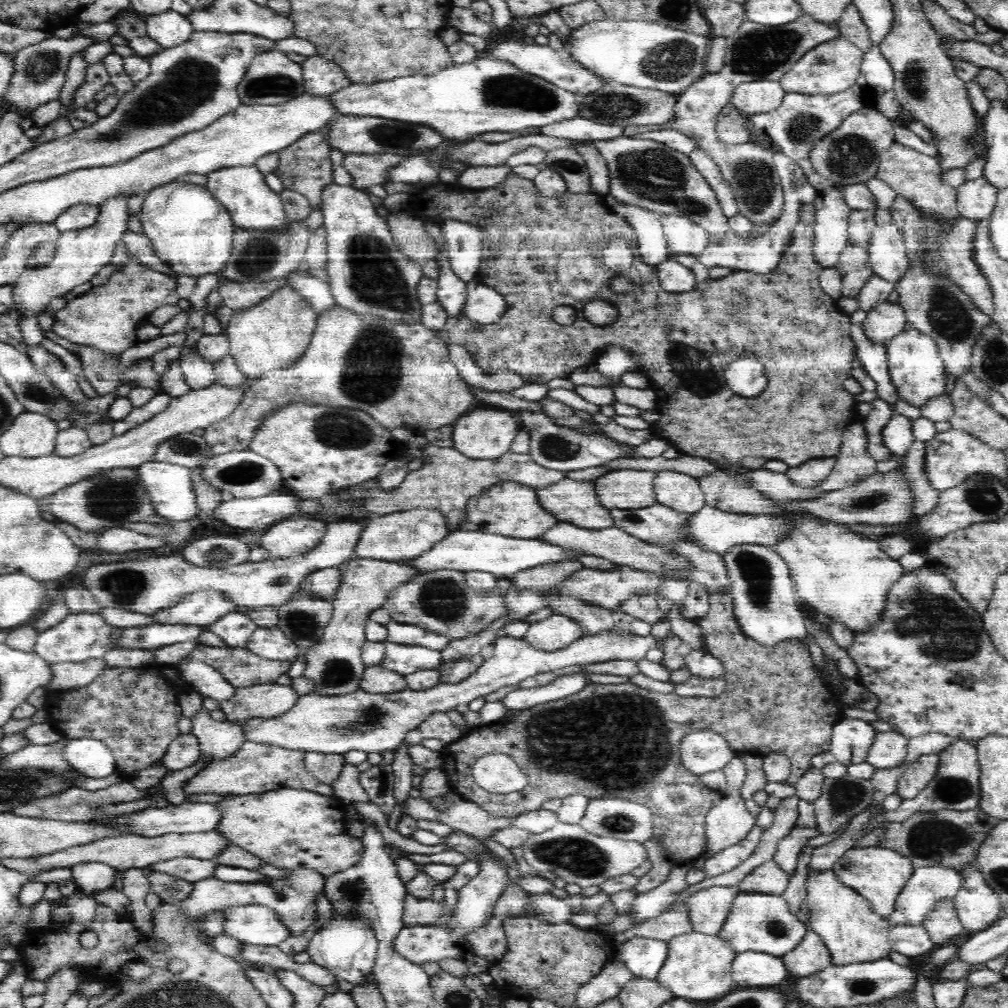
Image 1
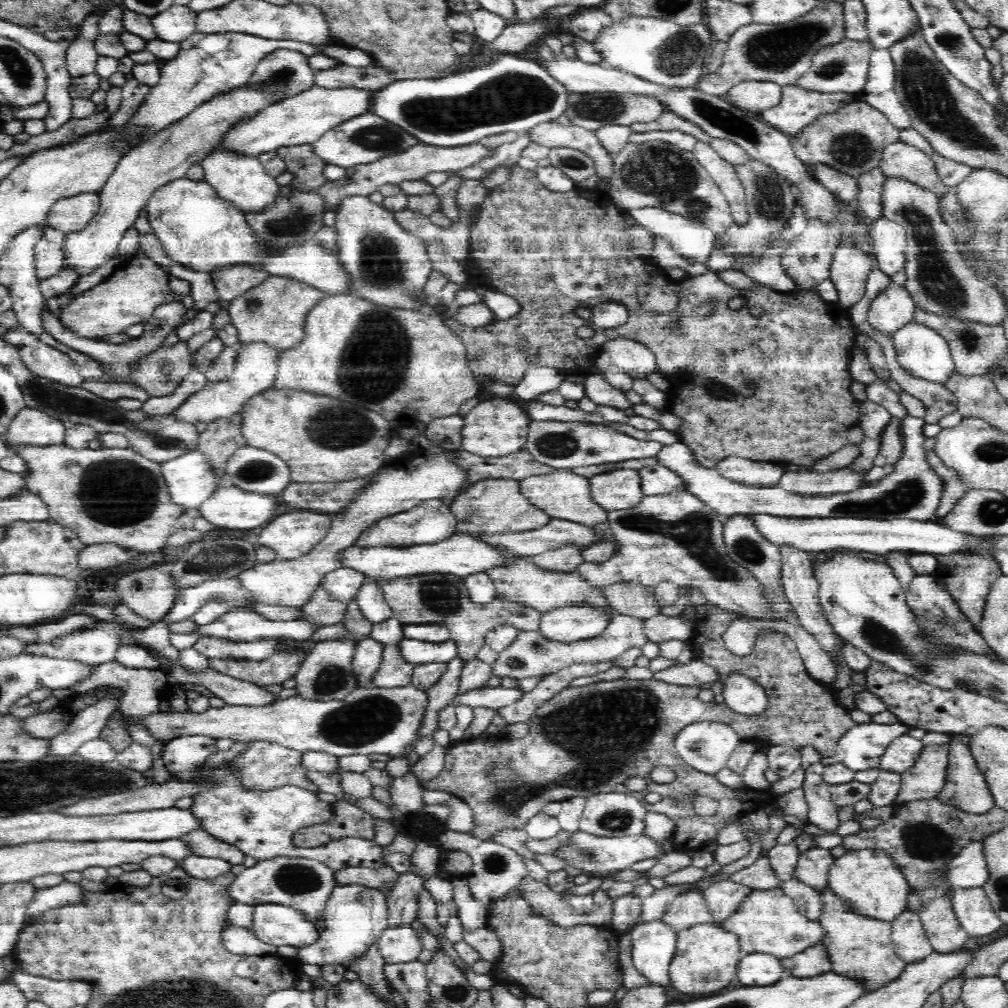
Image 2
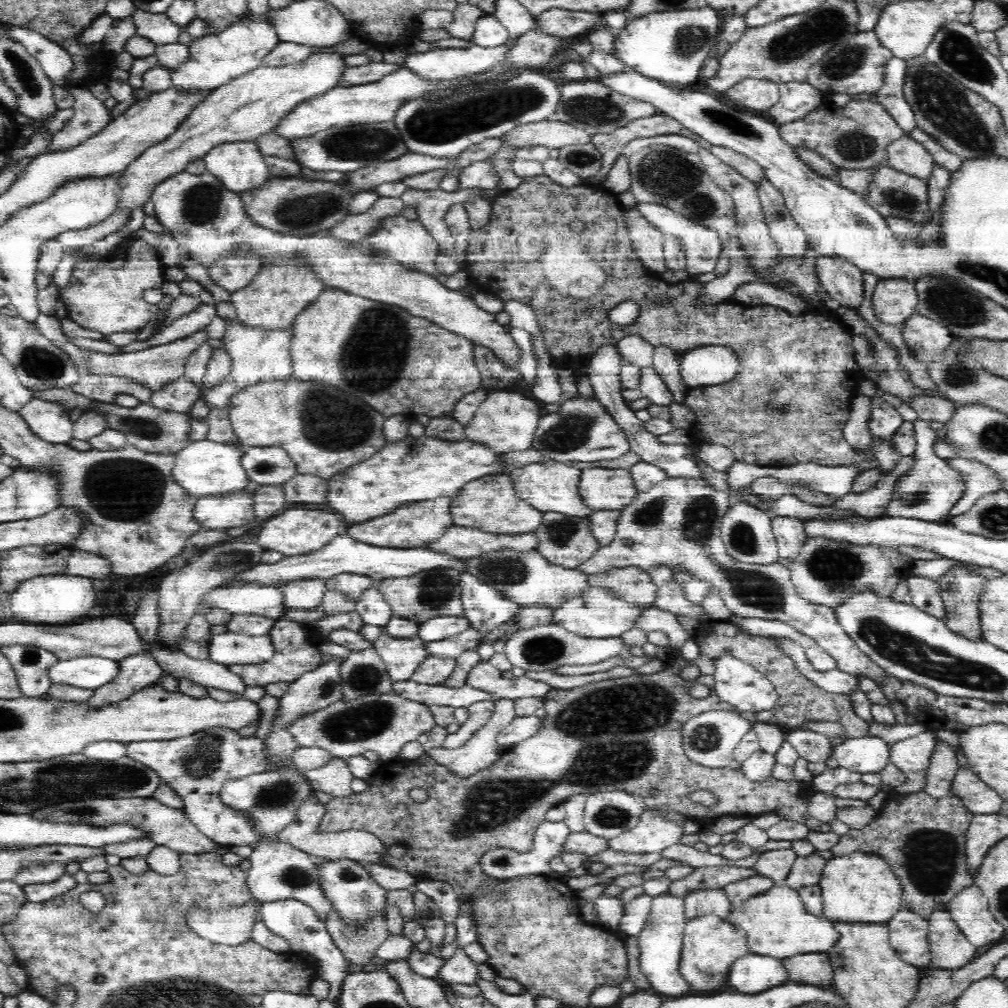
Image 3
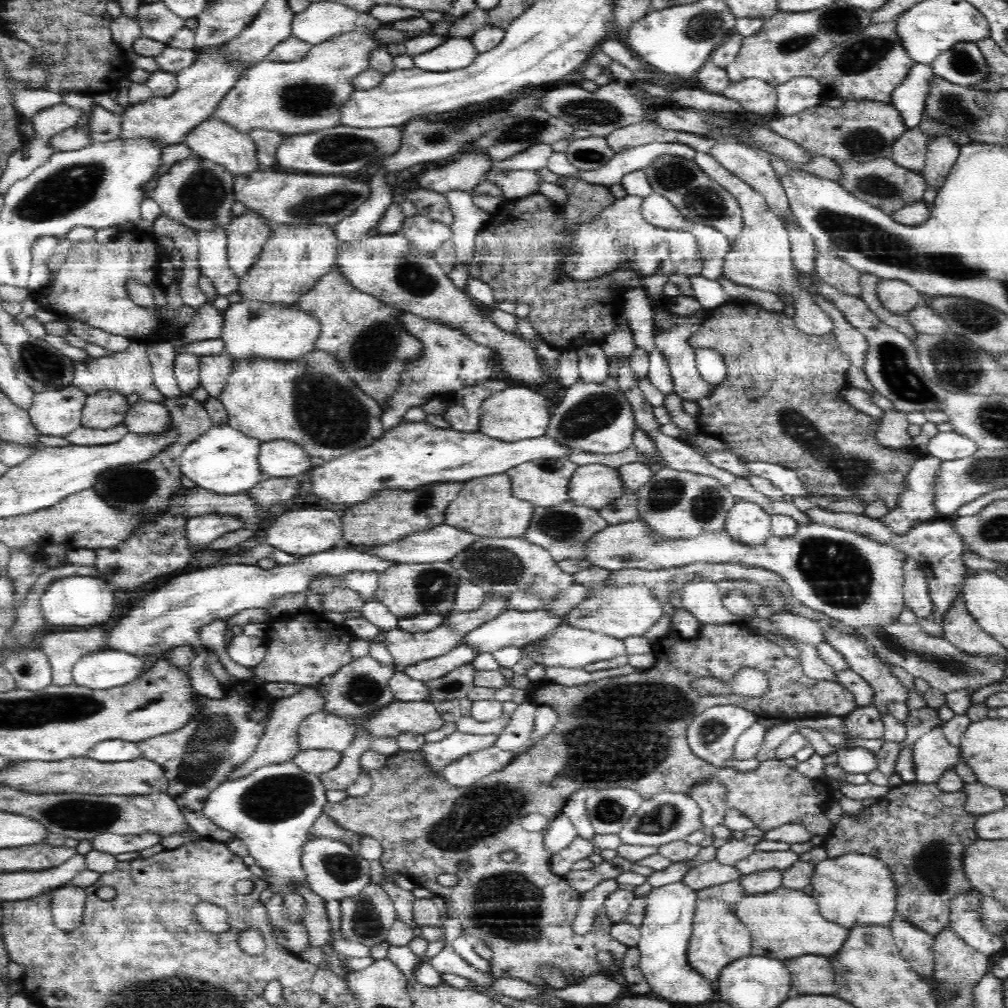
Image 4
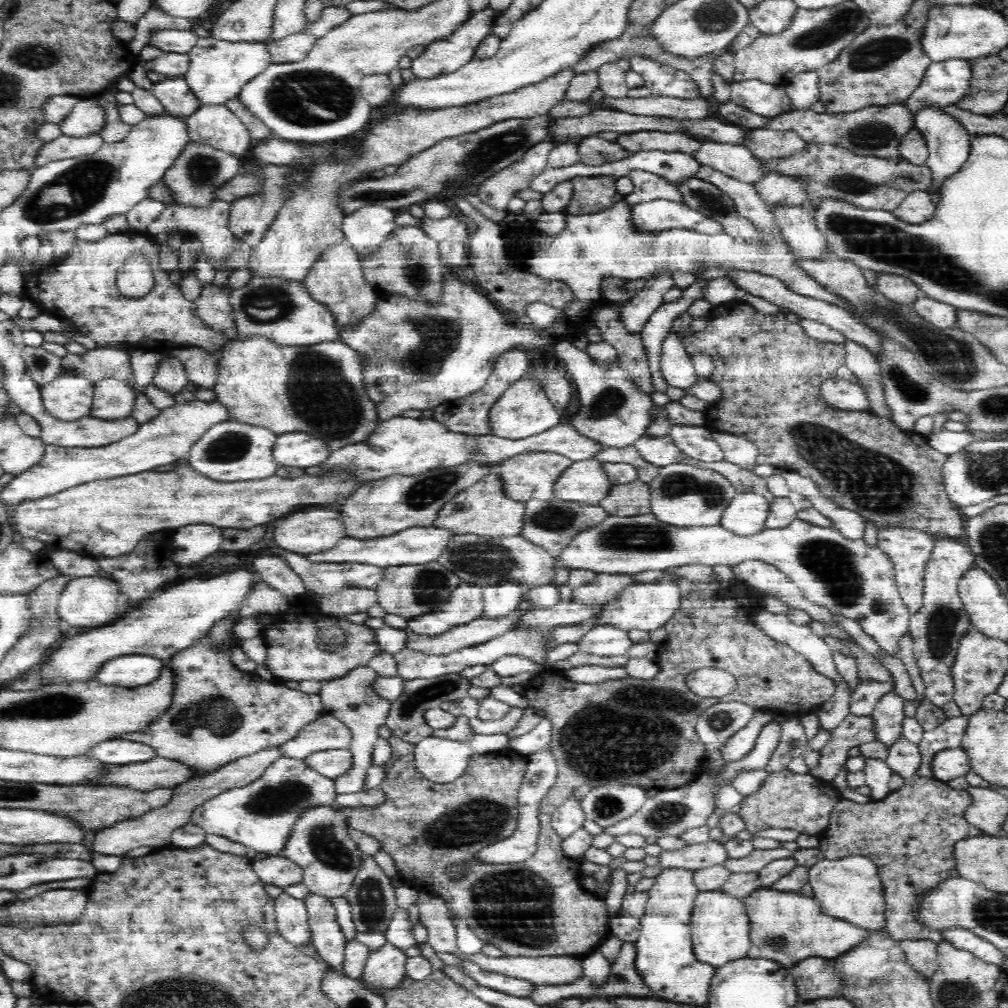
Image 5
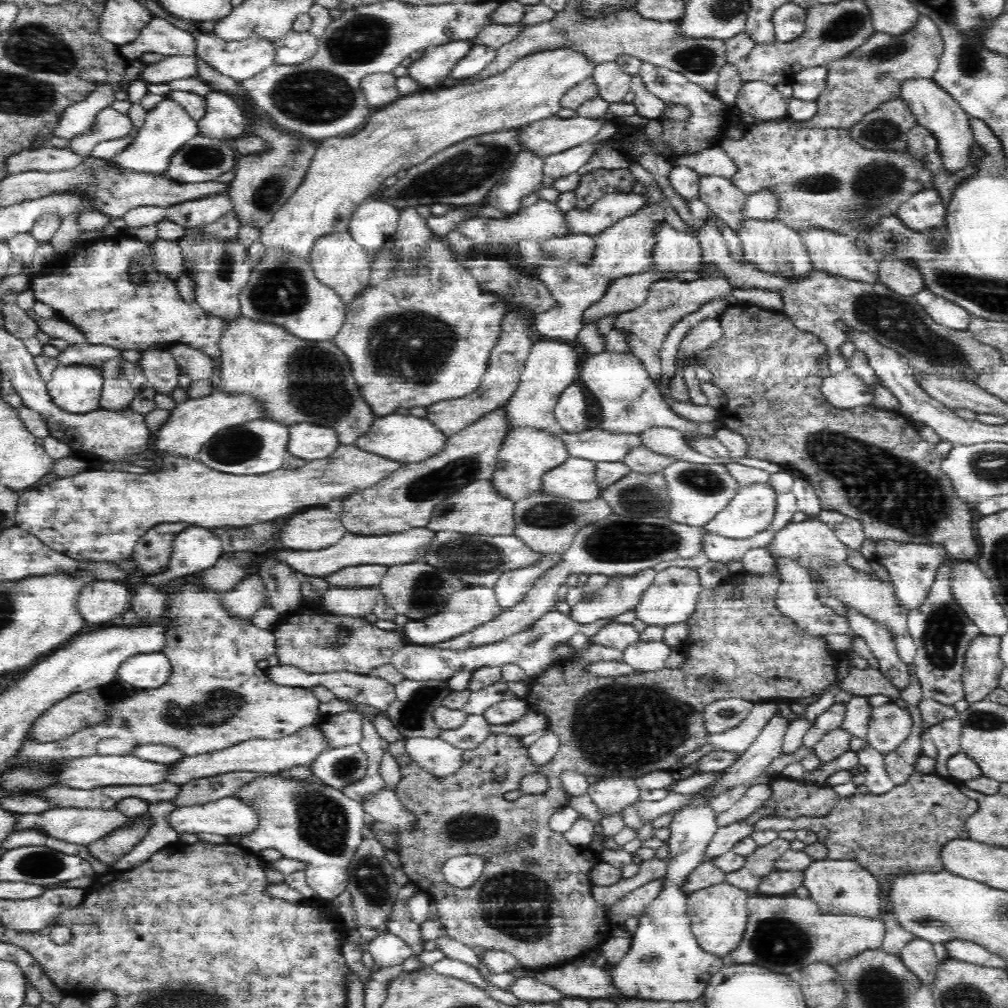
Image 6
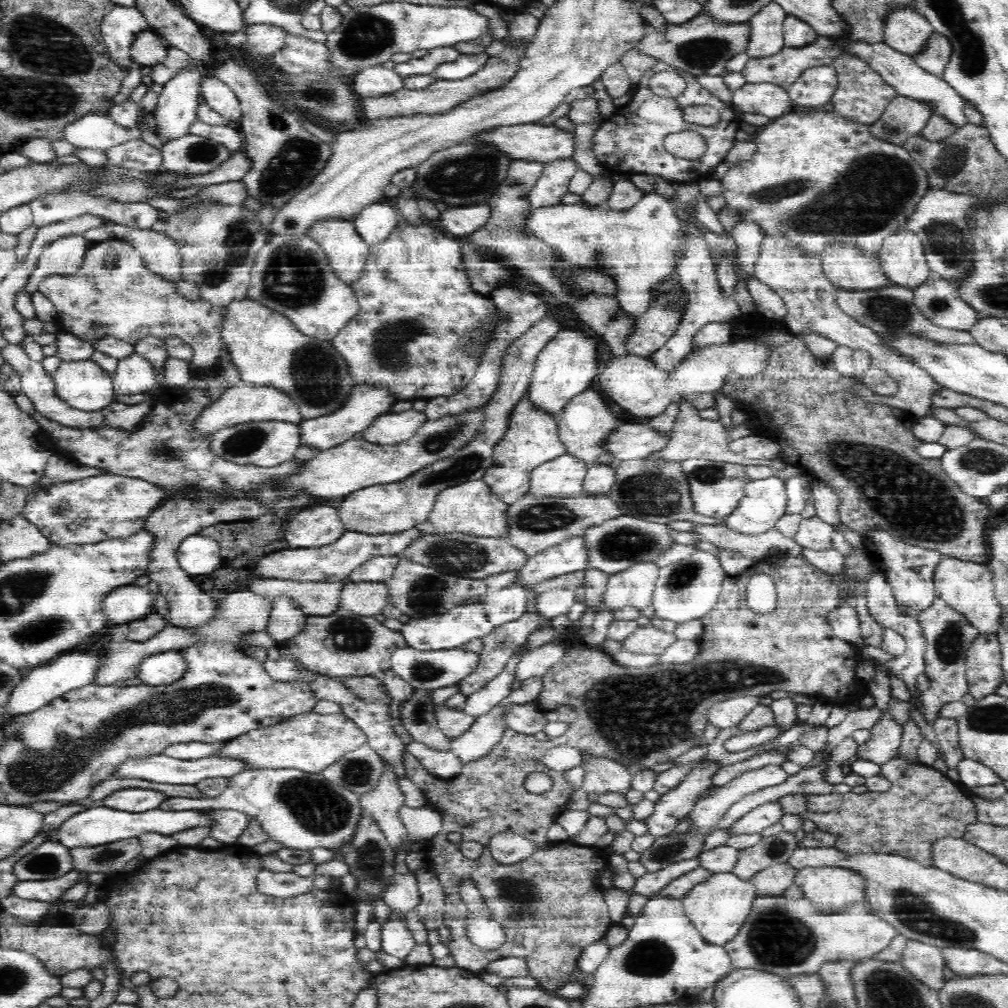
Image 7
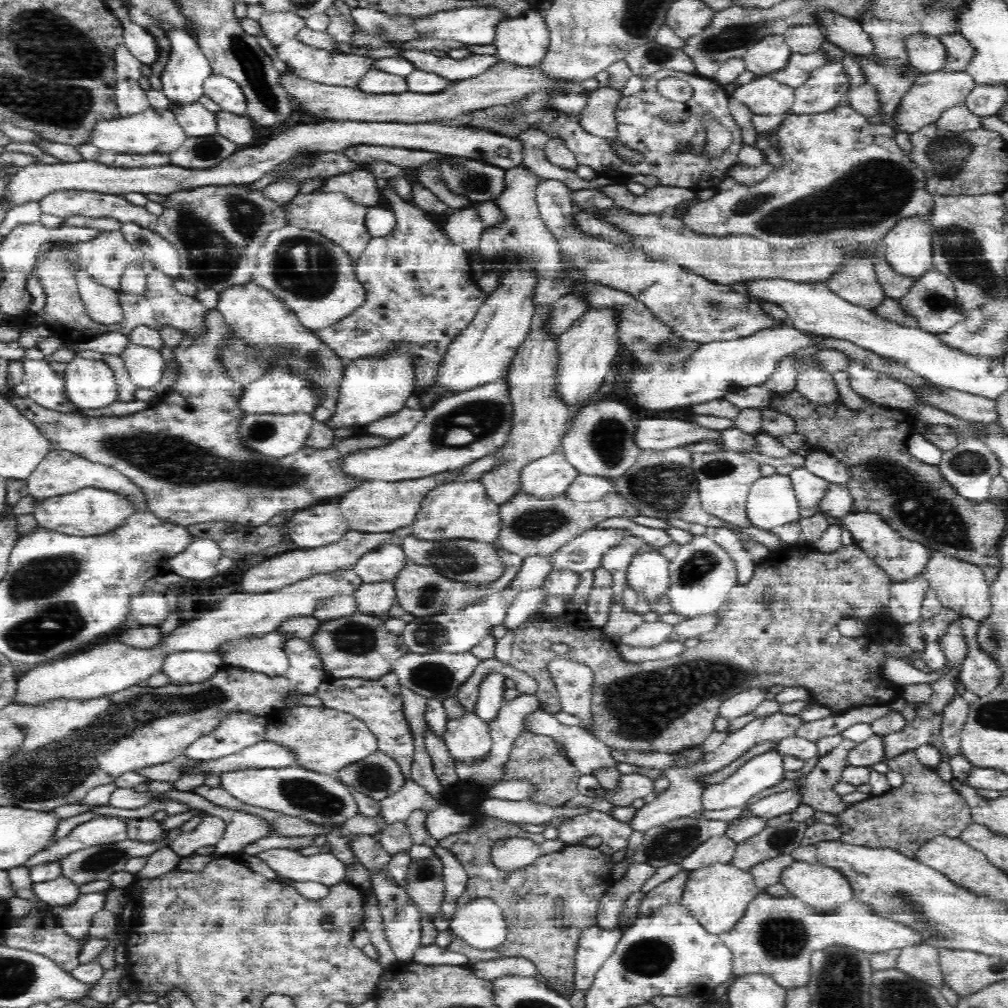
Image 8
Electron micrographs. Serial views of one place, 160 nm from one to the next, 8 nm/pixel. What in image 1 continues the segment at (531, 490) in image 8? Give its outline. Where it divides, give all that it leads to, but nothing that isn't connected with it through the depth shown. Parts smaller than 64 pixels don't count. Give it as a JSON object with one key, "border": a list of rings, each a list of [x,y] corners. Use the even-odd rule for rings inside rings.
{"border":[[[624,469],[612,471],[594,480],[598,501],[609,509],[631,510],[633,508],[646,508],[657,502],[654,493],[654,478],[656,473],[648,469]]]}

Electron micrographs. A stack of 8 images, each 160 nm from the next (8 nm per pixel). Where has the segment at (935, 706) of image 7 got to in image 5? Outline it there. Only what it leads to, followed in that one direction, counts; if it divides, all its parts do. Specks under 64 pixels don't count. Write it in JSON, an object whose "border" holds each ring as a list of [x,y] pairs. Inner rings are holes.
{"border":[[[936,538],[935,550],[926,567],[922,606],[909,618],[912,652],[926,686],[925,699],[939,707],[954,700],[955,680],[952,669],[959,642],[970,629],[974,629],[959,597],[960,578],[972,566],[973,554],[965,542]]]}

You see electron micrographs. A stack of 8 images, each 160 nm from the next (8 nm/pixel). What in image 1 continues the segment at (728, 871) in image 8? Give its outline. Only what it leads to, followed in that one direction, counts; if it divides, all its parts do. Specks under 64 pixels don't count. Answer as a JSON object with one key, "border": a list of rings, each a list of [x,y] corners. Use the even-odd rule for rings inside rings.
{"border":[[[693,930],[667,941],[668,954],[655,978],[669,988],[674,997],[682,997],[695,1002],[706,1002],[727,995],[736,986],[731,977],[731,966],[737,951],[717,934]]]}

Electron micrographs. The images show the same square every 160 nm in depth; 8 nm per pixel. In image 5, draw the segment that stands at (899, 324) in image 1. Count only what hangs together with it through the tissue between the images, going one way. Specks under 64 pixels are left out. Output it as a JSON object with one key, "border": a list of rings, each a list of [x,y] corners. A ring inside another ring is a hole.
{"border":[[[881,272],[877,276],[877,289],[886,297],[892,298],[892,301],[913,304],[917,298],[926,296],[922,289],[915,281],[910,280],[906,276],[900,276],[894,272]]]}

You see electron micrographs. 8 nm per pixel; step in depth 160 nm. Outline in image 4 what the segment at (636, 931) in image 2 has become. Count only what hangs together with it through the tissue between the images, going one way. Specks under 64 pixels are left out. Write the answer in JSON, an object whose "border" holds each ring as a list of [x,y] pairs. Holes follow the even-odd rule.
{"border":[[[672,880],[668,884],[653,887],[644,896],[647,906],[639,927],[641,937],[636,946],[640,953],[639,969],[652,987],[652,992],[670,1002],[706,1004],[714,998],[715,980],[694,968],[688,958],[693,917],[699,900],[697,896],[698,891],[690,888],[683,880]]]}

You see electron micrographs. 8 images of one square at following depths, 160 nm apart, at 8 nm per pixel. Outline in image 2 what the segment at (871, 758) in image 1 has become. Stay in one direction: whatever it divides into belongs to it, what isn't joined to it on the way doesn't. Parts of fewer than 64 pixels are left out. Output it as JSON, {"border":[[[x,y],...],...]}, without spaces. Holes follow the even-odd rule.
{"border":[[[908,734],[899,736],[886,747],[877,768],[879,771],[906,772],[908,768],[914,766],[924,747],[921,740]]]}

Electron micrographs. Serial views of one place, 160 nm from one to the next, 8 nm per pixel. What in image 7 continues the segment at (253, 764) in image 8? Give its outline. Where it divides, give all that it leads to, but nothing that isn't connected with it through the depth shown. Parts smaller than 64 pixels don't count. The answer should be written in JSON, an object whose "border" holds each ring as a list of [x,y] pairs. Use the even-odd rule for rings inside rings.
{"border":[[[165,754],[148,757],[139,760],[136,763],[124,763],[117,776],[120,777],[144,777],[146,780],[156,781],[158,783],[172,784],[173,786],[192,786],[202,783],[207,778],[232,778],[240,772],[252,768],[251,761],[246,756],[222,756],[221,754],[199,758],[196,760],[182,760],[172,758]]]}

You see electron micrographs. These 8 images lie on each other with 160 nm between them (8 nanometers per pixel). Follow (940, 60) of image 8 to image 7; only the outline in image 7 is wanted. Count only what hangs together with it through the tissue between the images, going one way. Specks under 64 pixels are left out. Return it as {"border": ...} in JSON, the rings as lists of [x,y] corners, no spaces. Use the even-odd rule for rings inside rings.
{"border":[[[896,11],[888,20],[884,43],[916,58],[923,55],[935,30],[930,21],[916,11]]]}

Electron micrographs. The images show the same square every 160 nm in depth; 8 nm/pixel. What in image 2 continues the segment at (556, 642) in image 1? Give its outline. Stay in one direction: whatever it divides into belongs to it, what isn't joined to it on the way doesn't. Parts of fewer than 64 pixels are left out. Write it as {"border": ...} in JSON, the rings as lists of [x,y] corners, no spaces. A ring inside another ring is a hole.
{"border":[[[580,602],[543,613],[536,631],[556,642],[576,642],[602,635],[612,618],[614,609]]]}

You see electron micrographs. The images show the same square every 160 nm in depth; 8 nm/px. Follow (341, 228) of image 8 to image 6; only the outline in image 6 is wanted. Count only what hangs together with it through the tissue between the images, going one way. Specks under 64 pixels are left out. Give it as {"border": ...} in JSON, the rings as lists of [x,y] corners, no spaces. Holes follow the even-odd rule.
{"border":[[[337,229],[336,232],[318,236],[310,249],[309,256],[314,264],[316,276],[324,281],[324,284],[334,288],[344,301],[348,302],[348,306],[352,303],[353,297],[356,297],[368,284],[372,254],[354,240],[349,230]]]}

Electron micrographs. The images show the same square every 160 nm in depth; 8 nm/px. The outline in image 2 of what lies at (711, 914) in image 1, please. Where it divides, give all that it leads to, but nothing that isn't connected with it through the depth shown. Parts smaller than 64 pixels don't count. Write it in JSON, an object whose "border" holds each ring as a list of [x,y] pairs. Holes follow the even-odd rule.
{"border":[[[724,879],[702,891],[703,901],[714,917],[714,925],[722,924],[736,911],[739,904],[753,891],[749,886]]]}

